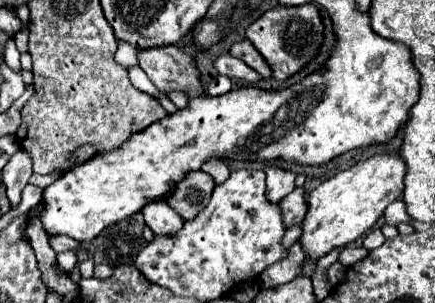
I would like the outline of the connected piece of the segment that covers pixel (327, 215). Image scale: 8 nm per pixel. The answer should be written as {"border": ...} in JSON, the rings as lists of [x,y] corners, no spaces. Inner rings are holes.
{"border":[[[385,153],[357,163],[355,167],[337,173],[335,177],[313,189],[309,193],[309,209],[299,235],[305,259],[317,261],[335,247],[345,247],[365,235],[383,215],[385,207],[403,193],[405,171],[407,167],[401,155]]]}

